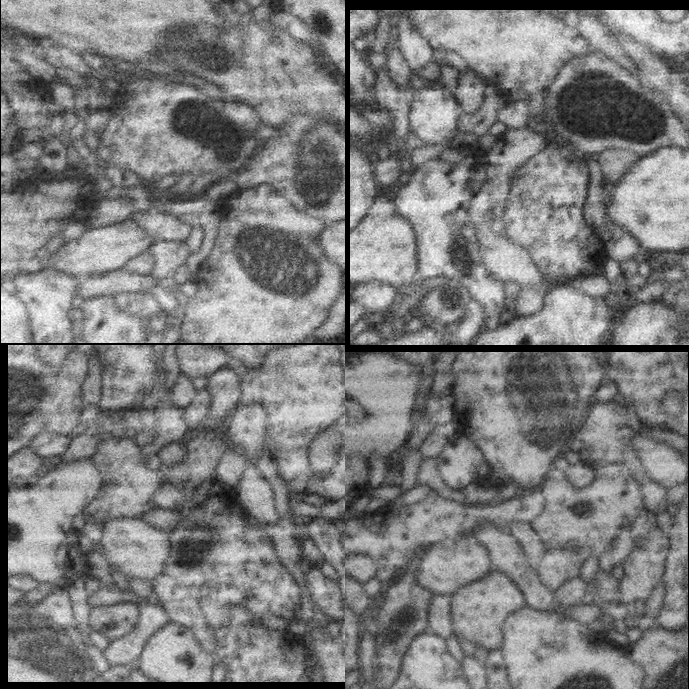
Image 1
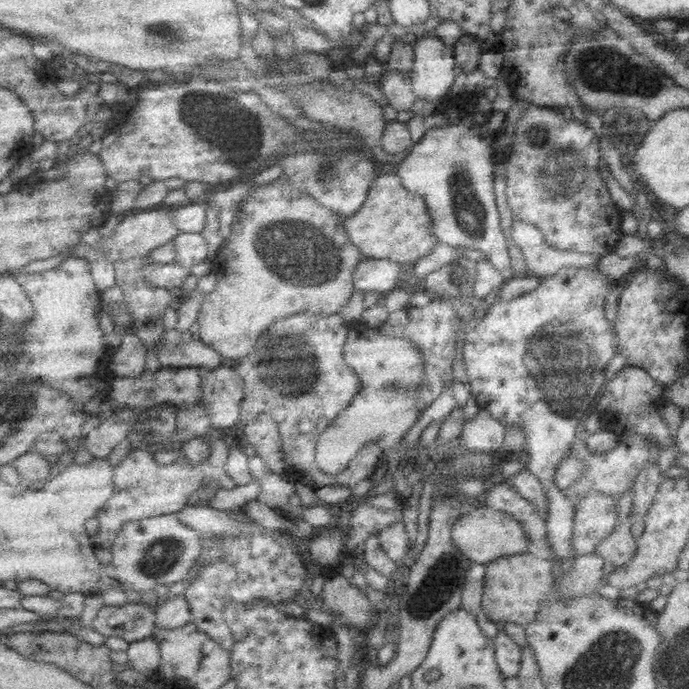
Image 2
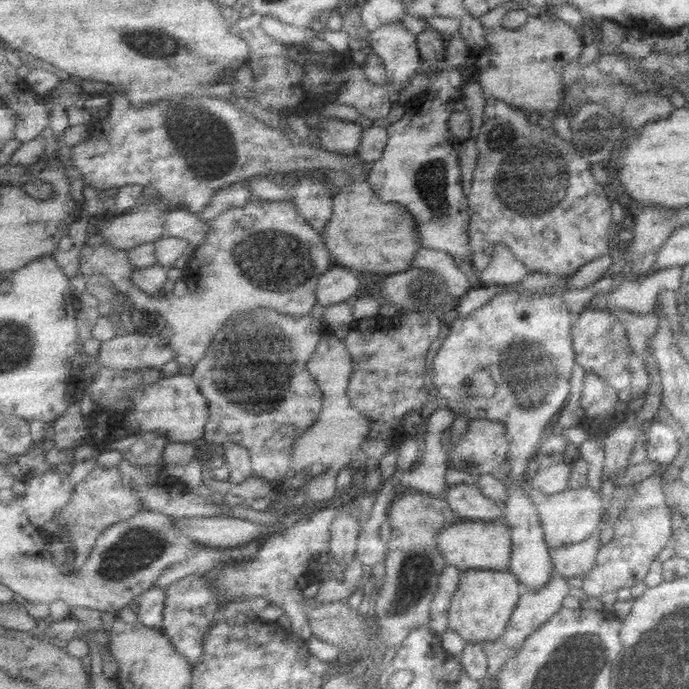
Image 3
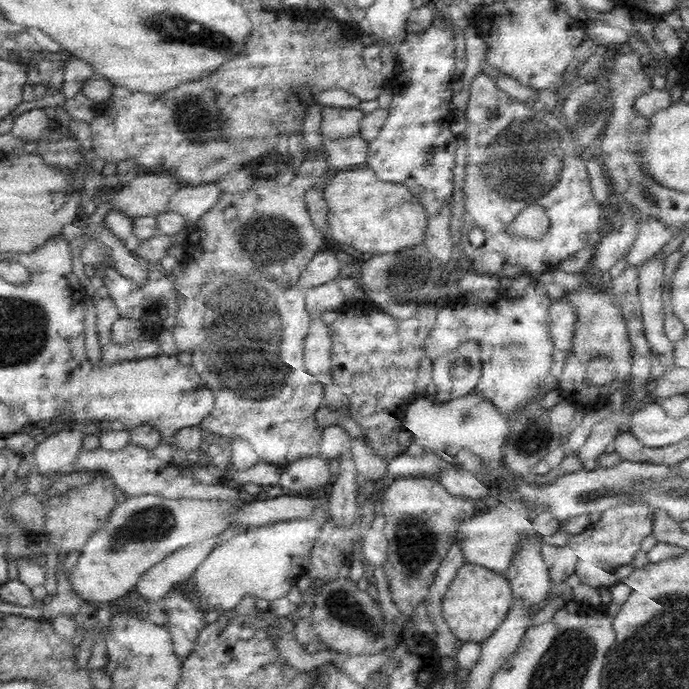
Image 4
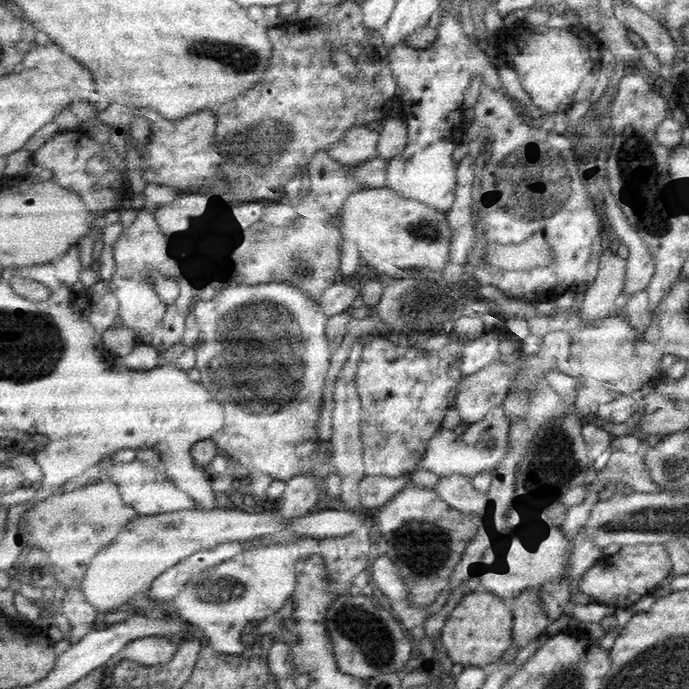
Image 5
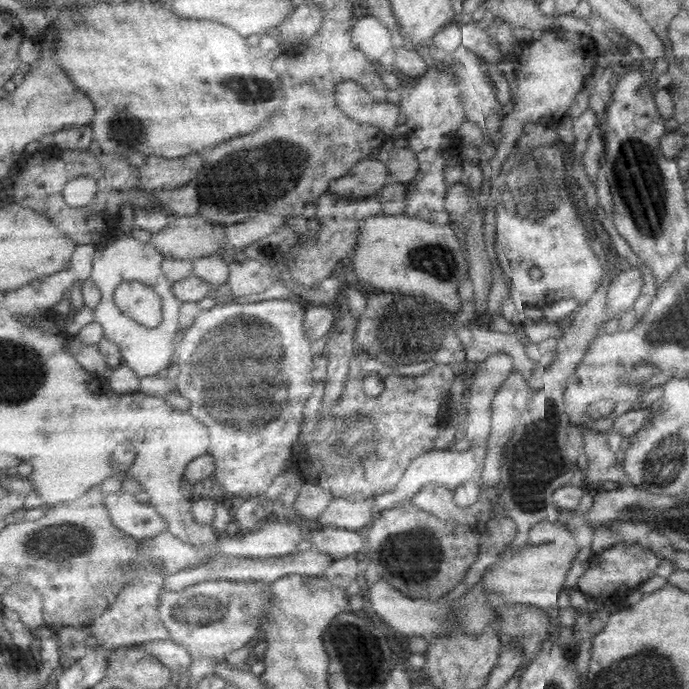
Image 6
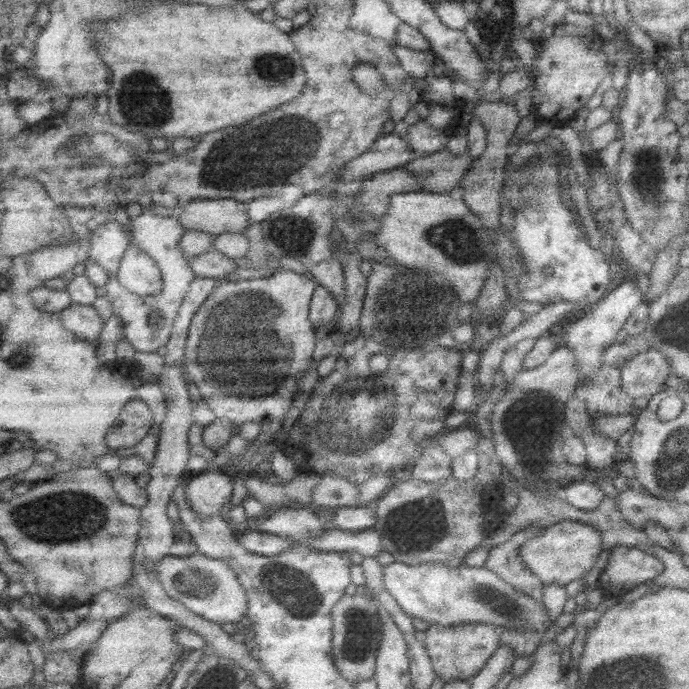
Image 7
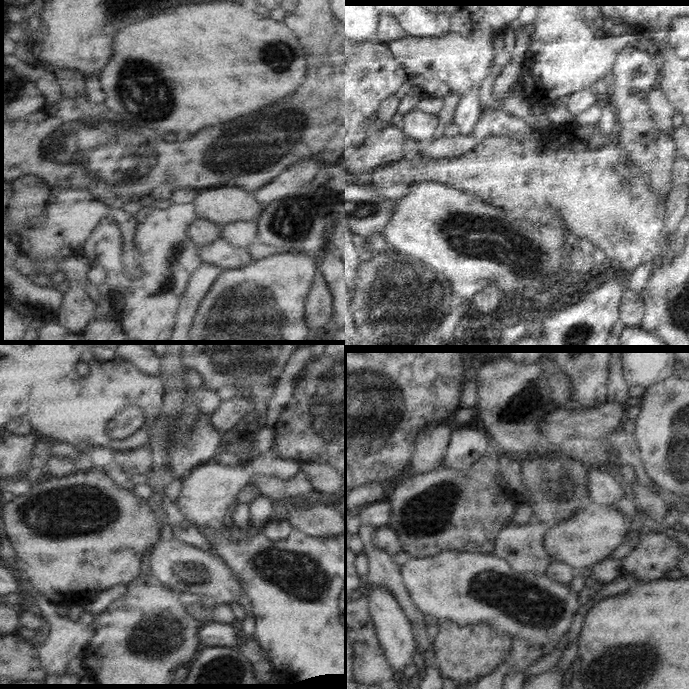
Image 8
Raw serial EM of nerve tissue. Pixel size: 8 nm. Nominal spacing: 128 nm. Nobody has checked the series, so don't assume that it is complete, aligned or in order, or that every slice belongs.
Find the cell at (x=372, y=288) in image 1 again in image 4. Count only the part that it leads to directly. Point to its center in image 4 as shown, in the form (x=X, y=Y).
(x=323, y=268)

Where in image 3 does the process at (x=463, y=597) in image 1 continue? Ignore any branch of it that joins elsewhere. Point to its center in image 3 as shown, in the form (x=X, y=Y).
(x=479, y=612)

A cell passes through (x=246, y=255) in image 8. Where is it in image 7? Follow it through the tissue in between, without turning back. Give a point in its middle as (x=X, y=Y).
(x=215, y=265)

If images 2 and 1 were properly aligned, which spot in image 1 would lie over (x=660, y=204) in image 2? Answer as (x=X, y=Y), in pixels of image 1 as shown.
(x=653, y=242)

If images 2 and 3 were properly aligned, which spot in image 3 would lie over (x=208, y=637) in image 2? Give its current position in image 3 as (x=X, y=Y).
(x=176, y=642)

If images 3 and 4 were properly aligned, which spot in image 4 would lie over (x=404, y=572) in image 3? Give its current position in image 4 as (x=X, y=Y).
(x=401, y=561)

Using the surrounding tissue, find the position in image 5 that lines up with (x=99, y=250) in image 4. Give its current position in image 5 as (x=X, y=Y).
(x=110, y=262)

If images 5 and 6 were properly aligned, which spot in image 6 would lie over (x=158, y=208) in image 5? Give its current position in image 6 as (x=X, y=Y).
(x=141, y=230)

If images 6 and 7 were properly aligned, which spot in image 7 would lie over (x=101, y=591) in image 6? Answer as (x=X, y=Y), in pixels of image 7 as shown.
(x=104, y=564)

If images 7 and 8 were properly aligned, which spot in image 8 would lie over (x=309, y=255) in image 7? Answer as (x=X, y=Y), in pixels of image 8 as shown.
(x=307, y=241)

